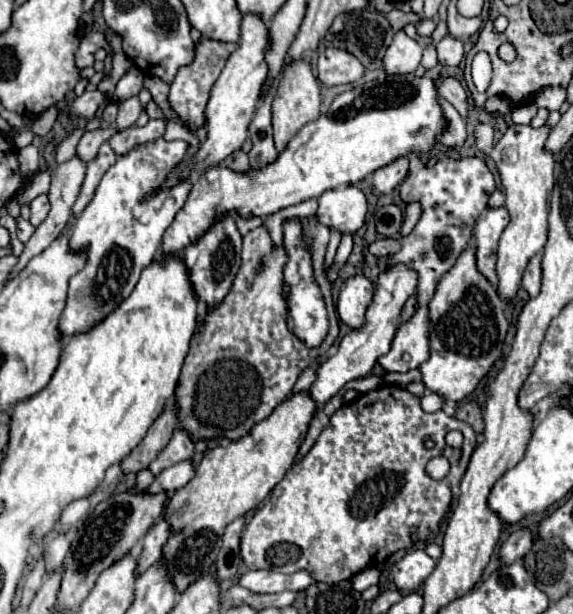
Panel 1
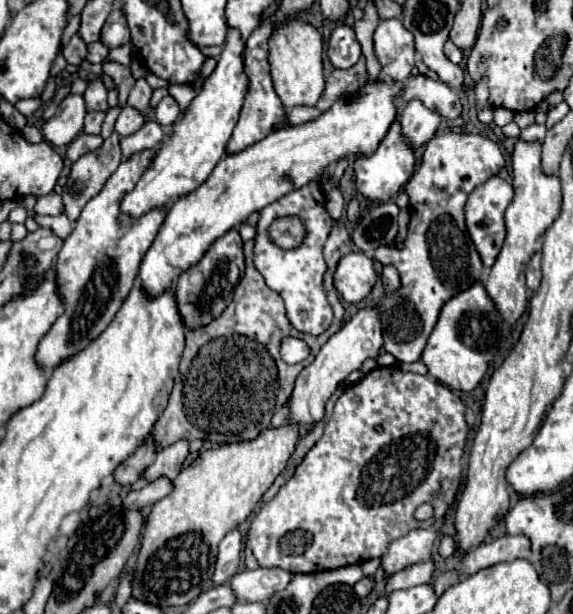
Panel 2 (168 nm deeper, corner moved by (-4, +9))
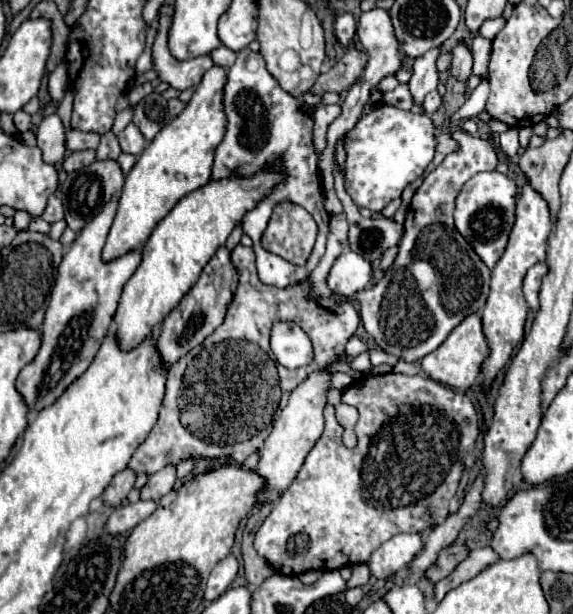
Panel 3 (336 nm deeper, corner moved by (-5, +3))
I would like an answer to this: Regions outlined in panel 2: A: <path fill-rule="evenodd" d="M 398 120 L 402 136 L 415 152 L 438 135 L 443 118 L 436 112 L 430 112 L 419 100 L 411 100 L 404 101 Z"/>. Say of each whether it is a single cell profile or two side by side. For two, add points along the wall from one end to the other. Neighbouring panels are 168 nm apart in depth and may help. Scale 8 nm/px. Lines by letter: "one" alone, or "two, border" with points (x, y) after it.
A: one

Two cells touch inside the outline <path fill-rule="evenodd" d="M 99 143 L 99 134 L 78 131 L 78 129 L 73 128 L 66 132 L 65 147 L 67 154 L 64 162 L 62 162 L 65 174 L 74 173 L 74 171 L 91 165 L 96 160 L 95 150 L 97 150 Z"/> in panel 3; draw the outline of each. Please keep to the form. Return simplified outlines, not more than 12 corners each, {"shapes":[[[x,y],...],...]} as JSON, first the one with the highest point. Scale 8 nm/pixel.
{"shapes":[[[71,129],[66,152],[97,150],[100,135]],[[95,150],[68,152],[65,174],[79,171],[96,160]]]}

